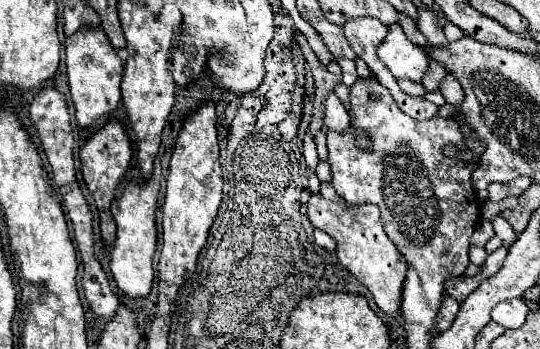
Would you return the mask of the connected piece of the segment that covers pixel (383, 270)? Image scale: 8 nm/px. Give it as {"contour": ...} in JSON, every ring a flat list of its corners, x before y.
{"contour":[[310,193,308,217,316,229,322,229,336,241,338,261,374,295,376,305,396,317,400,313,400,293,402,281,406,277,406,259,400,255,398,247,388,239,380,223,380,209,372,203,362,205,340,205,326,201,320,193]]}

